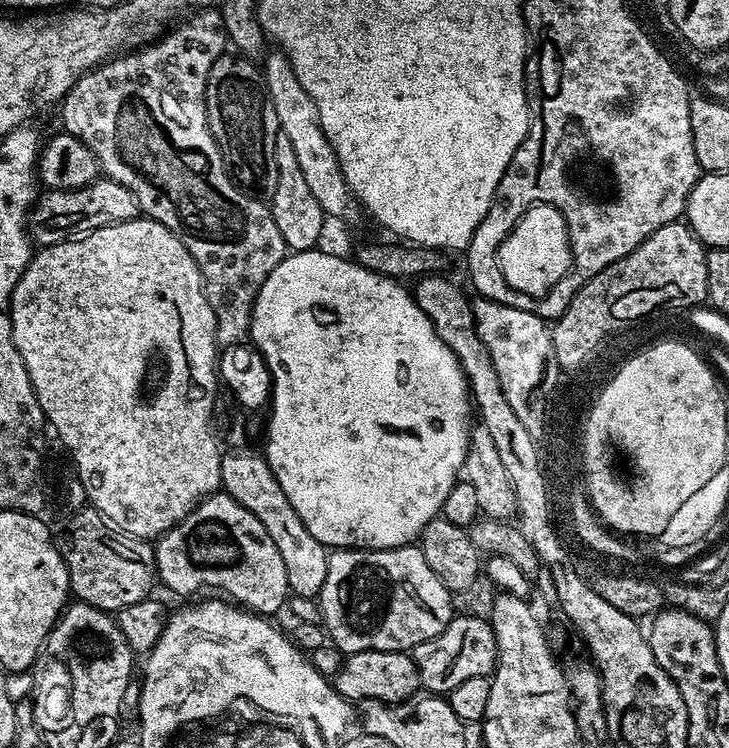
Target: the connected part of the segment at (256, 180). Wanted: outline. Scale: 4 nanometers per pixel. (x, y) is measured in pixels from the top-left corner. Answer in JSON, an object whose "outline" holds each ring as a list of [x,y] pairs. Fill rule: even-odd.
{"outline":[[[236,54],[218,57],[214,66],[210,66],[210,74],[204,83],[204,105],[210,134],[218,146],[228,175],[235,180],[237,188],[265,202],[271,201],[274,186],[278,186],[278,166],[274,162],[274,138],[278,125],[274,106],[268,101],[268,87],[264,85],[261,69],[253,61]]]}

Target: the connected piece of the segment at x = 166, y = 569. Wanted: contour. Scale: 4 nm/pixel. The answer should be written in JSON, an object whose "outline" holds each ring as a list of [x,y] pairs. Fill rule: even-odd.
{"outline":[[[213,494],[201,499],[192,513],[159,537],[154,544],[154,567],[159,583],[164,583],[170,591],[180,596],[188,596],[184,598],[195,597],[192,595],[199,590],[200,584],[205,584],[208,588],[217,588],[220,591],[217,593],[223,594],[239,607],[257,614],[279,613],[290,596],[286,566],[278,555],[278,546],[274,546],[270,534],[266,534],[266,526],[262,526],[262,522],[258,522],[250,510],[234,502],[234,498],[227,494]]]}

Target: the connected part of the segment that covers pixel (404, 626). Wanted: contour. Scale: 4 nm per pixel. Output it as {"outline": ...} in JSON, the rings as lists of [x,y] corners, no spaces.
{"outline":[[[419,546],[329,551],[326,582],[318,597],[327,639],[344,654],[371,648],[408,652],[446,630],[454,615],[452,600],[453,593],[426,566]]]}

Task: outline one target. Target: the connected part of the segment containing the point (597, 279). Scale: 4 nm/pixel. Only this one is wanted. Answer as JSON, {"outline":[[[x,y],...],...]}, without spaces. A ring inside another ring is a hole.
{"outline":[[[687,223],[667,224],[646,242],[642,242],[626,258],[618,258],[606,270],[594,274],[576,292],[568,308],[551,325],[550,335],[554,354],[559,354],[565,365],[576,364],[585,352],[596,344],[597,337],[610,326],[617,326],[625,317],[644,312],[661,301],[668,305],[681,300],[684,306],[700,306],[707,301],[706,248]]]}

